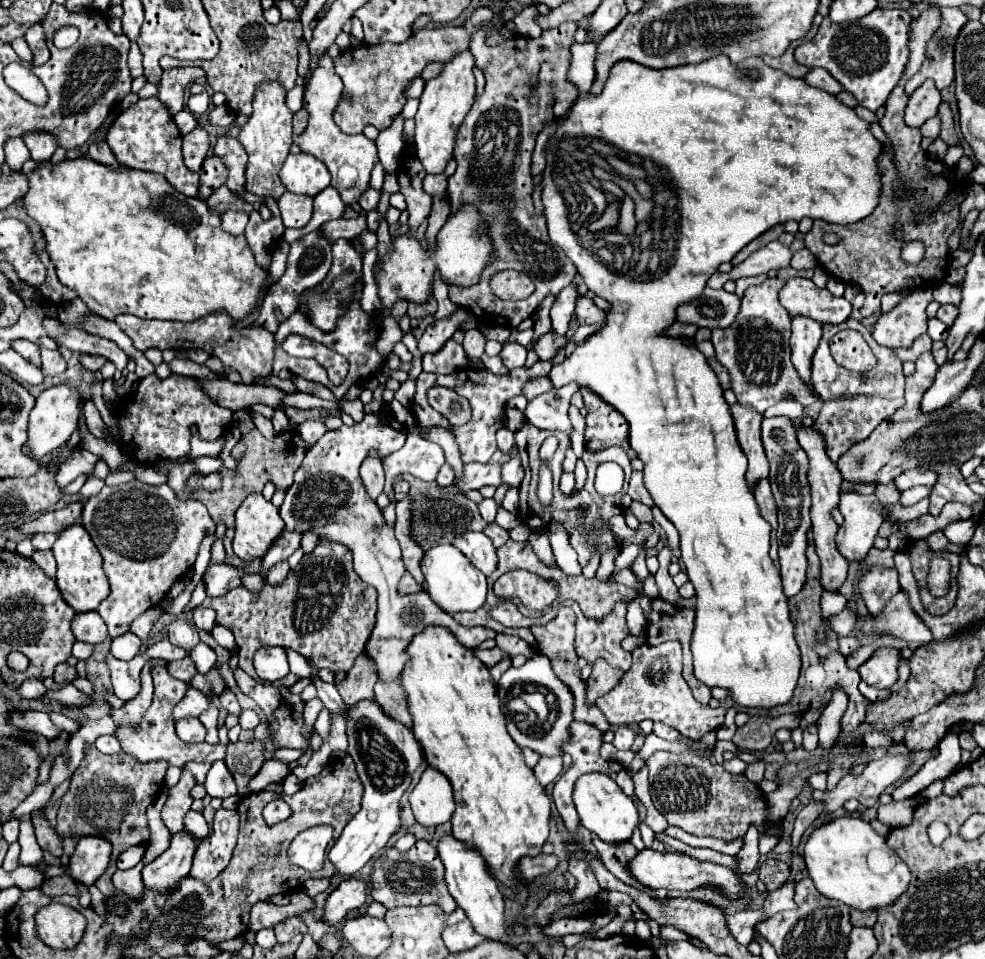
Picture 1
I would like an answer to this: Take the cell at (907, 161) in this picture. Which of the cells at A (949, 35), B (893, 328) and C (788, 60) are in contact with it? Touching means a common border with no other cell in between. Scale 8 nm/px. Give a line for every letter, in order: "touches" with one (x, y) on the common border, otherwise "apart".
A: touches (924, 52)
B: touches (922, 286)
C: apart

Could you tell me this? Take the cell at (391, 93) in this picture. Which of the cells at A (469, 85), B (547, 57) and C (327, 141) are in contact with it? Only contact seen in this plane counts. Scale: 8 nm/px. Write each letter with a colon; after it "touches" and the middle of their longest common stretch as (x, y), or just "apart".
A: touches (455, 56)
B: touches (470, 36)
C: touches (337, 103)

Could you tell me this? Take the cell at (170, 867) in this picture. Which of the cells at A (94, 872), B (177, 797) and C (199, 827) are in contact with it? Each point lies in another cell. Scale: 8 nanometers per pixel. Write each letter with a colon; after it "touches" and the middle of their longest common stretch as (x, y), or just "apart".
A: apart
B: touches (178, 833)
C: touches (192, 834)

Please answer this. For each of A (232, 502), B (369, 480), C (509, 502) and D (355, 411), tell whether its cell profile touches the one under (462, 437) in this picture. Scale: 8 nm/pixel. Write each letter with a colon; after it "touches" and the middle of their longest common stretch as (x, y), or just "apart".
A: apart
B: apart
C: apart
D: apart

